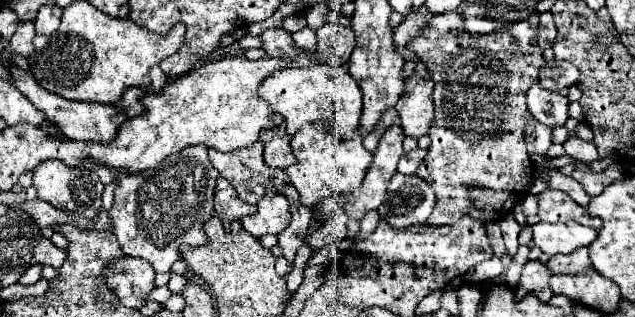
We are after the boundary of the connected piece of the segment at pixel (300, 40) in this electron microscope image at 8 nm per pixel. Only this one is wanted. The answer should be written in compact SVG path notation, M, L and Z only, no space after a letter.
M303 28L301 34L293 34L293 40L299 48L303 48L307 52L315 52L315 30Z

